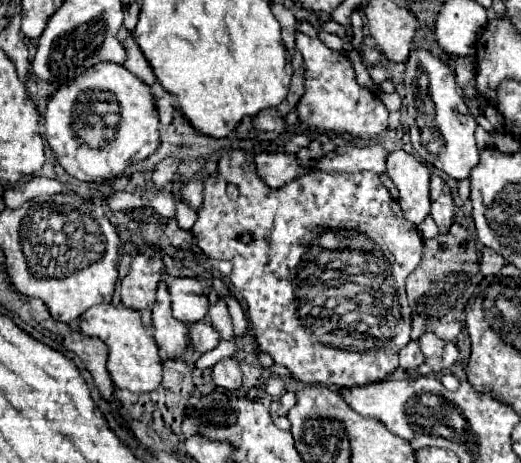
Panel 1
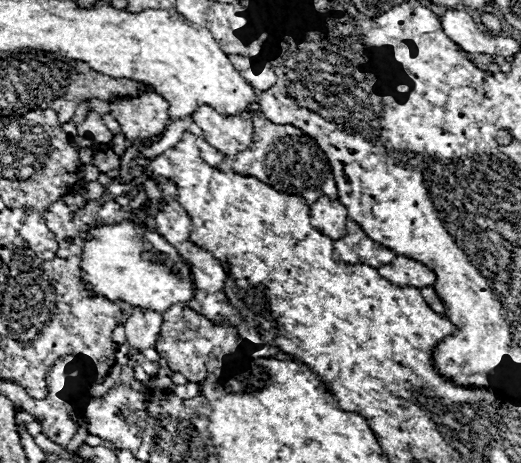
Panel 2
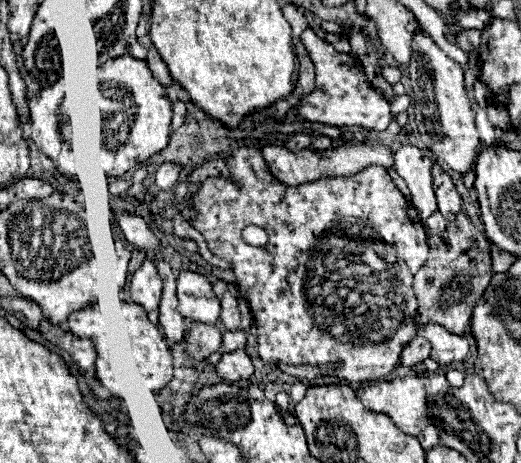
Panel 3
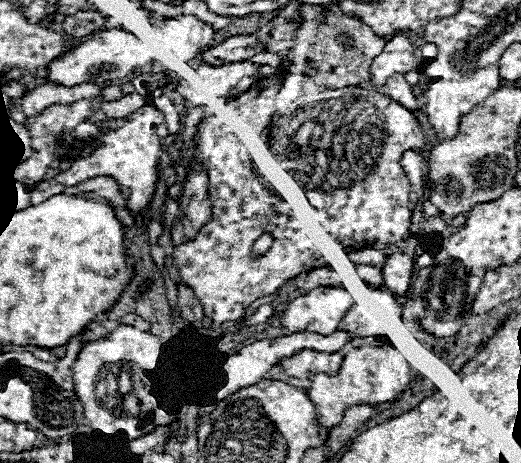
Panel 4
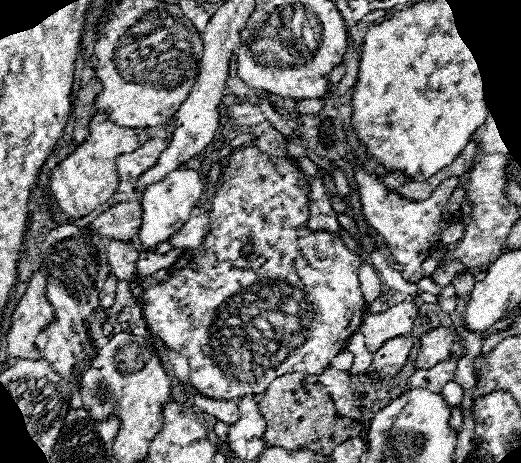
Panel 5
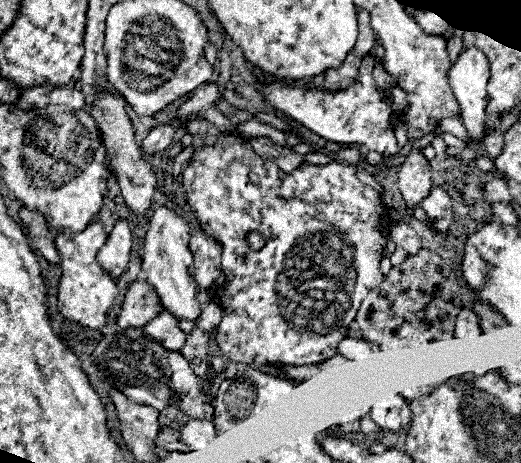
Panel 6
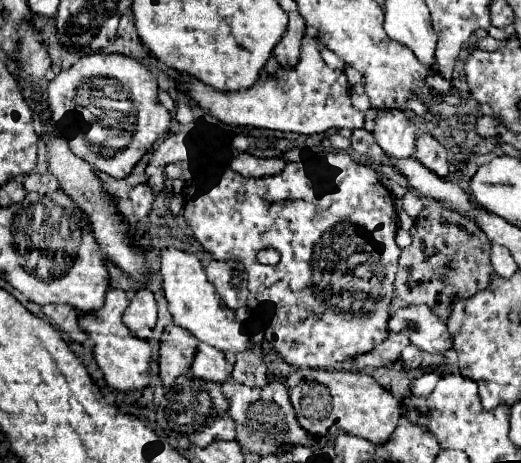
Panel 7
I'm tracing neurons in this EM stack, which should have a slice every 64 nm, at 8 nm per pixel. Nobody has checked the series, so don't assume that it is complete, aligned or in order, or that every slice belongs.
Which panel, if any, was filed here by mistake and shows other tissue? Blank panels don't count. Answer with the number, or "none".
2

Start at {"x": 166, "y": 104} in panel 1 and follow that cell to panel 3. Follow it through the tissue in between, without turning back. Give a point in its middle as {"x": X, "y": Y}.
{"x": 180, "y": 114}

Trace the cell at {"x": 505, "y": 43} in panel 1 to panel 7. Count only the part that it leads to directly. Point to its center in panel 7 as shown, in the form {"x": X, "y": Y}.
{"x": 501, "y": 79}

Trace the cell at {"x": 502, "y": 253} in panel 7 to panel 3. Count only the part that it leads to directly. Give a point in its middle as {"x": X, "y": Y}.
{"x": 502, "y": 261}

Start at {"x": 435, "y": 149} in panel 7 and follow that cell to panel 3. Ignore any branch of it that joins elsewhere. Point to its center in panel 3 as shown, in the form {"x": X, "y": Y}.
{"x": 449, "y": 202}

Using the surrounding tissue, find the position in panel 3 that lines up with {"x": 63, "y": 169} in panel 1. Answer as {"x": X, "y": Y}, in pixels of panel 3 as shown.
{"x": 51, "y": 172}

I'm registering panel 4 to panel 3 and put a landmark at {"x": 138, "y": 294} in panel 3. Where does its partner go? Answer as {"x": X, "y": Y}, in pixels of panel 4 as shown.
{"x": 309, "y": 372}

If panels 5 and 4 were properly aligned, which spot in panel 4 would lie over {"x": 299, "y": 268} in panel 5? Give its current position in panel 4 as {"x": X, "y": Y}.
{"x": 243, "y": 185}

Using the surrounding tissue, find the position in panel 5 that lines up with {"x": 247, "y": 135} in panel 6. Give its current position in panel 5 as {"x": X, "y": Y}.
{"x": 307, "y": 169}

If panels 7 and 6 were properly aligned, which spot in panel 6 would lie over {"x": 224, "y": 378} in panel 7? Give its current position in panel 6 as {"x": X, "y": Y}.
{"x": 170, "y": 346}

